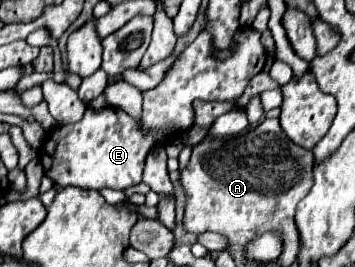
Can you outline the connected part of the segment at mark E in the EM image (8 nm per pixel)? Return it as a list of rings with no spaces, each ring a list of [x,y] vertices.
[[[240,27],[236,33],[236,43],[238,49],[230,59],[216,61],[210,57],[214,49],[208,33],[200,33],[196,41],[180,53],[164,79],[154,89],[142,91],[144,103],[138,121],[118,107],[104,107],[100,111],[88,107],[78,123],[52,131],[40,149],[44,173],[60,187],[76,185],[96,191],[102,187],[112,187],[122,191],[138,185],[142,181],[142,169],[148,153],[194,125],[194,101],[236,103],[250,79],[262,71],[266,51],[260,43],[260,33]]]

